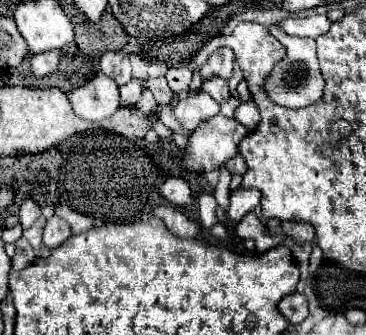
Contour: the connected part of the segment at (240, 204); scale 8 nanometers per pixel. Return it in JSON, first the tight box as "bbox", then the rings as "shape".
{"bbox":[228,191,260,223],"shape":[[[234,191],[230,195],[230,209],[228,215],[234,223],[242,221],[242,217],[250,211],[256,211],[256,207],[260,205],[260,191]]]}

